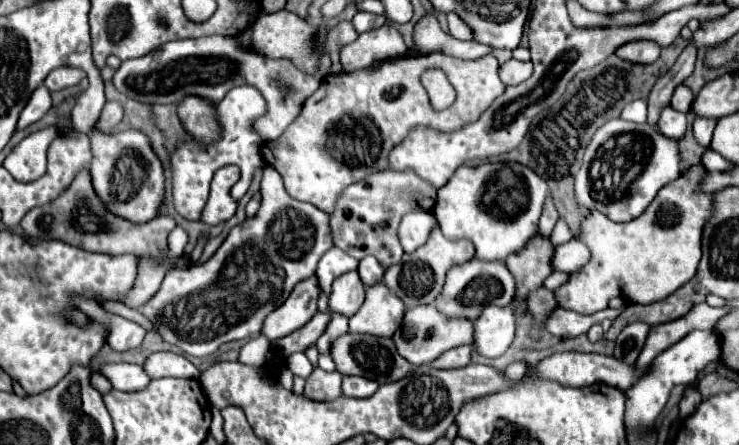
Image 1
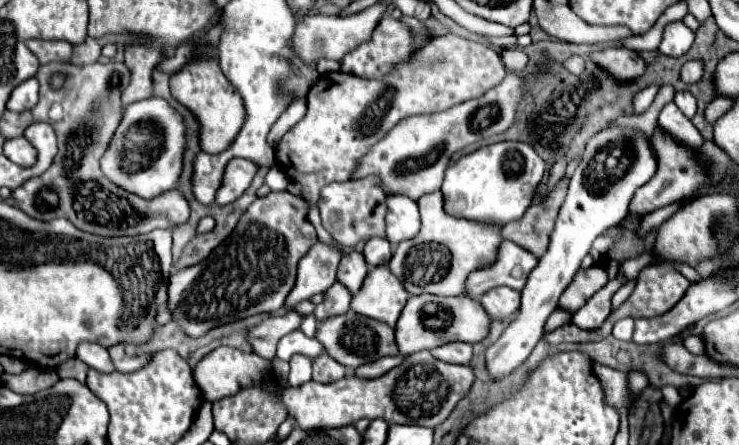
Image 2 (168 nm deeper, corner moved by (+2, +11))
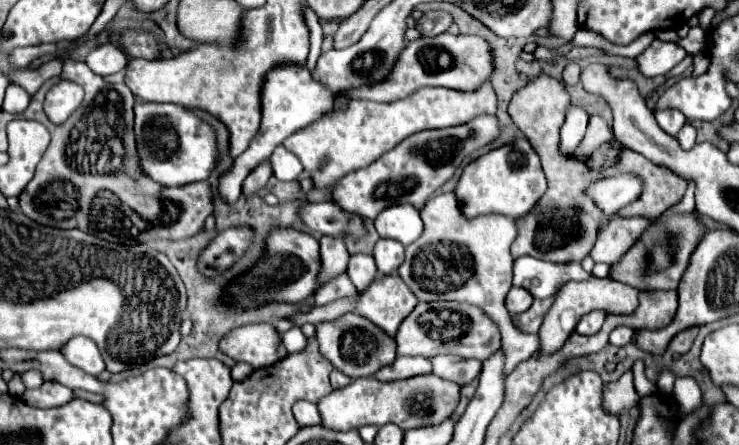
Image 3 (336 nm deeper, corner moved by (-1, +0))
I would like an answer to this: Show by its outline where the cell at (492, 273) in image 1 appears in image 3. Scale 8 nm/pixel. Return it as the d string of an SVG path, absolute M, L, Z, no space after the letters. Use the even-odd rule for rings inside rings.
M520 257L514 263L514 285L528 289L536 299L554 297L568 281L584 281L593 277L580 263L544 263L532 257Z

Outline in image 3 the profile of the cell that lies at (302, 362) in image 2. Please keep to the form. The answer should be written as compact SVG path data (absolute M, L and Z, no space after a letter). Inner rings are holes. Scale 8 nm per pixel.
M298 401L294 405L294 415L296 415L296 421L302 425L302 427L308 427L308 425L318 425L322 419L320 419L320 411L314 403L308 403L308 401Z

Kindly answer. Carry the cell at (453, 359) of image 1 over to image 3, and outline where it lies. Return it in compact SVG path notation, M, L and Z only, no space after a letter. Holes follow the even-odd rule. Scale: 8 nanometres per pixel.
M436 355L432 359L434 365L434 373L442 379L454 381L460 387L468 385L480 371L482 371L482 363L476 359L460 359L456 355Z

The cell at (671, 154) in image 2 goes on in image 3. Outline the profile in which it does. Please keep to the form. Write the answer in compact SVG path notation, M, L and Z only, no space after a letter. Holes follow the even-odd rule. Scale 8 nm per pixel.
M618 217L608 223L606 229L598 233L598 241L590 251L596 263L616 263L646 229L646 217Z

